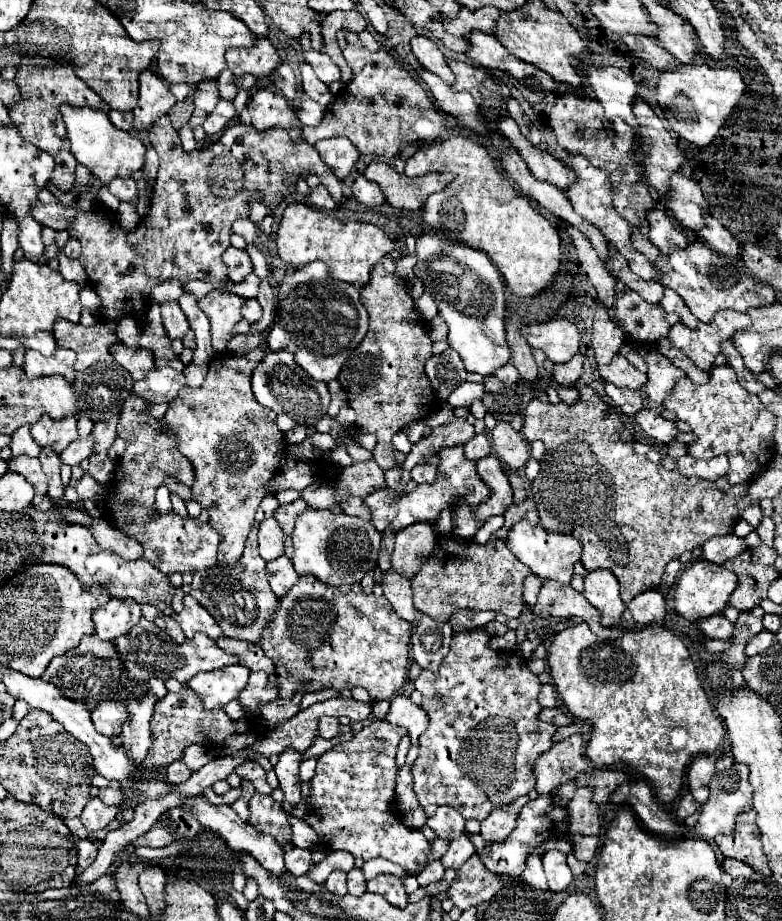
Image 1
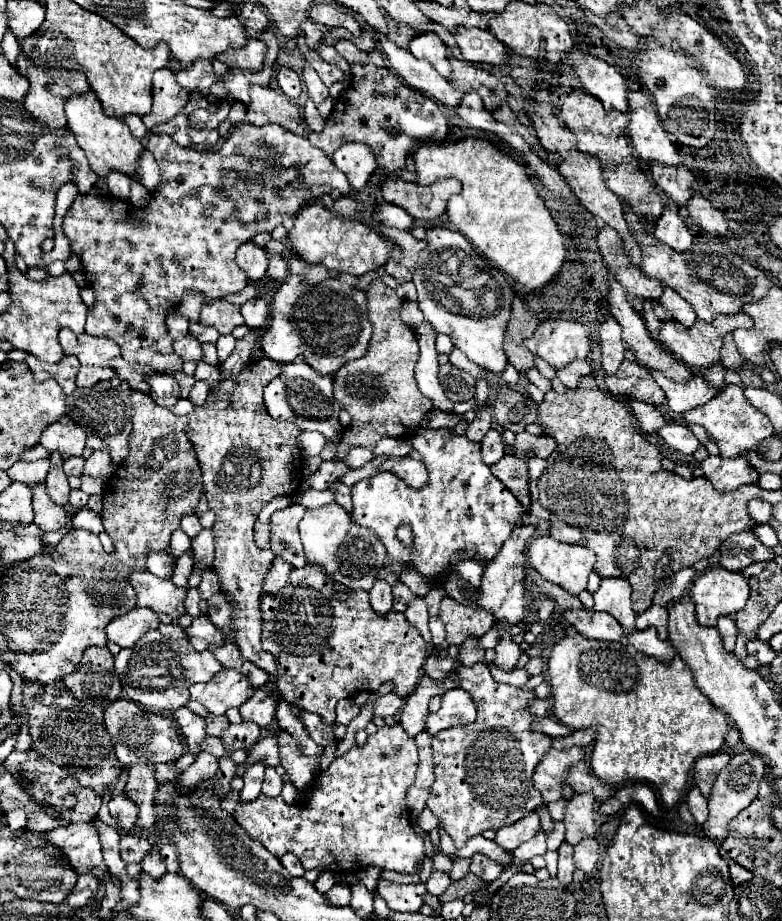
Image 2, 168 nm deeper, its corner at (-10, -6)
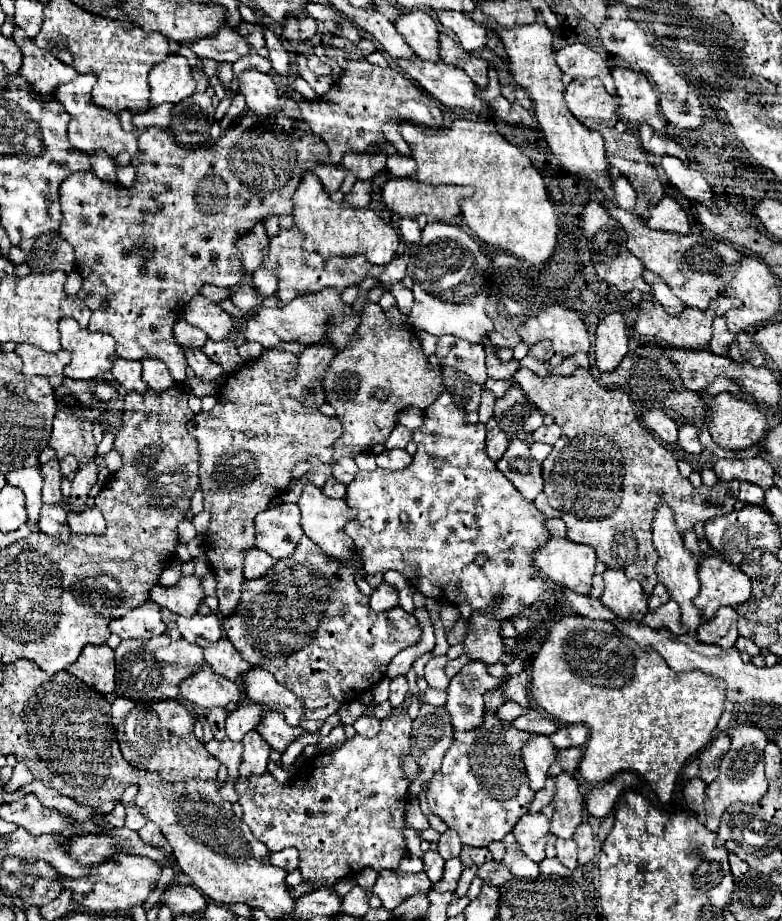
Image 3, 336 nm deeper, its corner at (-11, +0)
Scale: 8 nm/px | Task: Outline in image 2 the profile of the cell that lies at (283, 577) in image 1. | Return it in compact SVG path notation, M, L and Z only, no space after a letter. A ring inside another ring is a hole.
M275 556L271 562L271 568L267 570L267 576L263 580L263 590L265 592L279 592L281 588L285 588L291 568L293 568L291 564L287 564L285 560Z

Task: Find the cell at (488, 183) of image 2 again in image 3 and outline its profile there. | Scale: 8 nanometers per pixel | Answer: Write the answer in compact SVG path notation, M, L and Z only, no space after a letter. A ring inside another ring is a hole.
M456 120L452 126L442 128L436 134L424 134L418 126L412 126L404 122L400 126L402 138L412 148L412 158L416 162L416 174L414 178L426 182L426 184L464 184L474 186L474 196L468 198L464 222L470 226L470 230L488 246L508 252L516 258L526 260L532 266L544 266L556 248L558 238L558 222L554 208L550 204L544 180L540 172L534 168L530 158L522 154L516 146L512 146L502 134L496 130L488 130L488 126L482 126L480 122L472 120Z

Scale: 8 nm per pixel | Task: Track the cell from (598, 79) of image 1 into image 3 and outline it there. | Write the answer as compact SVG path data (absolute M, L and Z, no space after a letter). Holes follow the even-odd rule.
M570 44L556 52L556 62L564 74L570 78L586 76L586 78L600 78L606 90L616 96L616 88L612 82L612 70L608 62L586 44Z

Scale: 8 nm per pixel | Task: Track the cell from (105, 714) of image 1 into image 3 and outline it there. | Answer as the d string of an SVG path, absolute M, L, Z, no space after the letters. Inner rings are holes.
M116 698L112 702L112 726L116 732L116 740L120 744L124 760L128 760L132 766L142 770L156 770L164 772L166 782L180 782L180 780L214 780L220 768L220 762L208 754L202 742L194 736L194 716L178 702L178 700L164 700L164 702L134 702L130 698Z

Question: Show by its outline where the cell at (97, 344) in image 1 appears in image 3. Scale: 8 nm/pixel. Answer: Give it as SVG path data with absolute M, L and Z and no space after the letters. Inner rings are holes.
M60 320L60 344L64 350L70 350L72 362L66 366L64 374L74 380L92 380L98 374L110 372L110 356L116 350L116 342L110 334L82 330L76 320Z

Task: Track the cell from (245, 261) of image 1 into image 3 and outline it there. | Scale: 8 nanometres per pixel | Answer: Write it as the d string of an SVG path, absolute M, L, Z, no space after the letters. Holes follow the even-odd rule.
M254 226L244 238L240 238L238 250L242 252L242 266L248 274L262 268L262 262L268 254L268 236L264 226Z

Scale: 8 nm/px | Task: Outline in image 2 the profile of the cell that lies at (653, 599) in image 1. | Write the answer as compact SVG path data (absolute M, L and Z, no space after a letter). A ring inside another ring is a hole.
M651 606L637 616L637 630L647 630L651 626L657 628L661 640L667 640L667 608Z

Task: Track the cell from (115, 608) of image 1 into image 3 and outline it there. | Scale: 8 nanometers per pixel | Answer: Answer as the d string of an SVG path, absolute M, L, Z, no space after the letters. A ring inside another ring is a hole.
M146 600L142 606L130 610L126 616L112 620L110 630L120 638L146 638L146 640L164 634L166 624L162 620L162 608L156 602Z

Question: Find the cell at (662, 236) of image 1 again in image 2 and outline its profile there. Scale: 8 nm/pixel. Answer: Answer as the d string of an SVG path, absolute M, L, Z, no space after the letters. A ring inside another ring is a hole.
M665 208L663 210L661 218L655 222L655 232L653 234L661 242L665 242L671 248L675 248L677 252L685 252L691 246L691 242L693 242L693 236L689 234L683 218L673 208Z

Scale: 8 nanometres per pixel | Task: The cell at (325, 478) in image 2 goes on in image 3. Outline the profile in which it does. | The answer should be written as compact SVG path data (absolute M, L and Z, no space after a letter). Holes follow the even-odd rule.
M340 458L340 462L334 464L332 476L342 484L350 484L354 480L356 472L358 472L358 466L356 466L354 458Z

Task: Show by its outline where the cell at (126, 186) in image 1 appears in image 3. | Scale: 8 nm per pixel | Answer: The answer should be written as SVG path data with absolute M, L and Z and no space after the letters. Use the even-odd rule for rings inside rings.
M98 150L98 152L92 154L90 158L92 158L92 172L94 172L100 180L112 182L112 184L118 182L118 178L116 178L116 168L118 168L118 166L116 166L116 162L114 162L112 156L108 156L108 154L104 154L102 150Z

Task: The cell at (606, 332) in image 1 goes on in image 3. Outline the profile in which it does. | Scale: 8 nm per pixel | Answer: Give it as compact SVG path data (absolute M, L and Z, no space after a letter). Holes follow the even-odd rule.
M620 312L608 314L596 330L596 366L600 372L614 370L628 352L626 324Z

